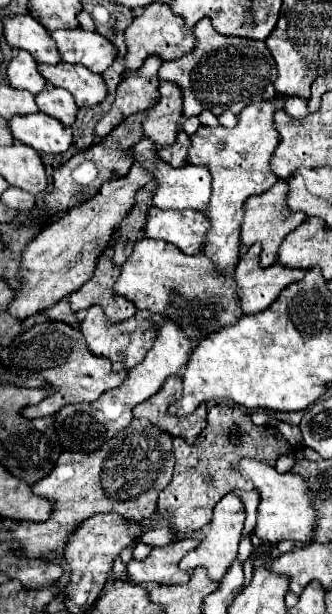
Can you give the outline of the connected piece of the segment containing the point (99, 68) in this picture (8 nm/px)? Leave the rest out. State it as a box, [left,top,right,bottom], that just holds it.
[51,31,117,75]

